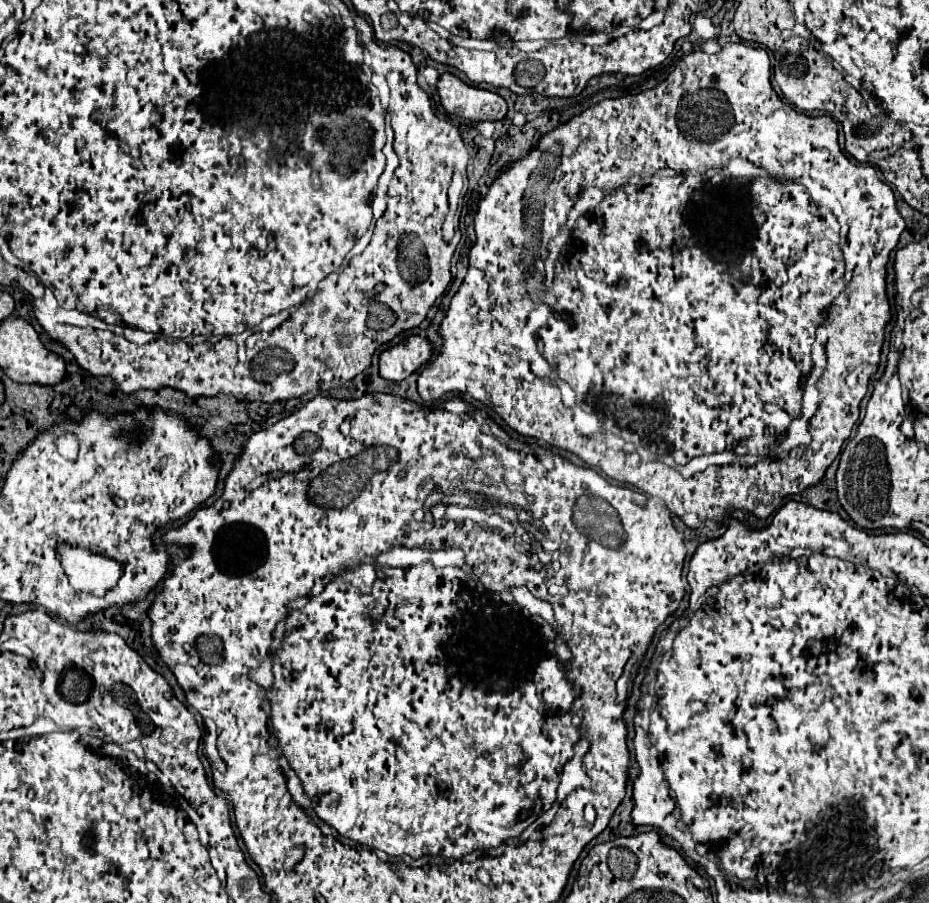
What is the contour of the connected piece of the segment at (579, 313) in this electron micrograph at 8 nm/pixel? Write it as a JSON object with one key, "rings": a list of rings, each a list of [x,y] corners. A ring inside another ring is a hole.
{"rings":[[[738,41],[738,43],[726,43],[726,45],[724,45],[724,47],[722,47],[722,49],[720,49],[720,51],[718,51],[718,53],[714,53],[714,55],[708,55],[708,53],[704,53],[704,51],[694,51],[694,53],[690,53],[690,55],[686,55],[686,57],[684,57],[684,59],[682,59],[682,61],[680,61],[680,63],[678,63],[678,65],[676,65],[676,69],[674,69],[674,71],[672,71],[672,73],[670,73],[670,75],[668,75],[668,77],[666,77],[666,79],[664,79],[664,81],[662,81],[662,83],[660,83],[660,85],[656,85],[656,87],[654,87],[654,89],[648,89],[648,91],[642,91],[642,93],[636,93],[636,95],[622,95],[622,97],[618,97],[618,99],[606,99],[606,101],[600,101],[600,103],[598,103],[598,105],[592,105],[592,107],[590,107],[590,109],[586,109],[586,111],[584,111],[584,113],[582,113],[582,115],[578,115],[578,117],[572,117],[572,119],[570,119],[570,121],[568,121],[568,123],[562,123],[562,125],[560,125],[560,127],[556,127],[556,129],[554,129],[554,131],[550,131],[550,133],[546,133],[546,135],[544,135],[544,137],[542,137],[542,139],[540,139],[540,143],[538,143],[538,147],[536,147],[536,149],[532,149],[532,151],[530,151],[530,155],[528,155],[528,157],[524,157],[524,159],[522,159],[522,161],[516,161],[516,163],[514,163],[514,165],[512,165],[512,167],[510,167],[510,169],[508,169],[508,171],[506,171],[506,173],[502,173],[502,175],[500,175],[500,177],[498,177],[498,179],[496,179],[496,181],[494,181],[494,185],[492,185],[492,187],[490,187],[490,191],[488,191],[488,193],[486,193],[486,195],[484,195],[484,199],[482,199],[482,201],[480,201],[480,203],[478,203],[478,211],[476,211],[476,217],[474,217],[474,229],[476,229],[476,237],[478,237],[478,239],[476,239],[476,243],[474,243],[474,245],[472,245],[472,249],[470,249],[470,255],[468,255],[468,257],[470,257],[470,267],[468,267],[468,273],[466,273],[466,277],[464,277],[464,283],[462,283],[462,287],[460,287],[460,289],[458,289],[458,292],[457,292],[457,293],[456,293],[456,294],[455,294],[455,295],[454,295],[454,299],[452,299],[452,303],[450,303],[450,309],[448,309],[448,315],[446,315],[446,319],[444,319],[444,321],[442,321],[442,325],[440,325],[440,335],[442,335],[442,337],[444,337],[444,347],[442,347],[442,351],[440,351],[440,353],[438,353],[438,355],[436,355],[436,359],[434,359],[434,361],[430,361],[430,362],[429,362],[429,363],[428,363],[428,365],[426,365],[426,367],[424,367],[424,371],[422,371],[422,373],[420,373],[420,377],[418,377],[418,393],[420,393],[420,397],[422,397],[422,399],[424,399],[424,401],[438,401],[438,399],[442,399],[442,397],[444,397],[444,395],[446,395],[446,393],[456,393],[456,392],[457,392],[457,391],[458,391],[458,392],[459,392],[459,393],[468,393],[468,395],[472,395],[472,397],[474,397],[474,399],[478,399],[478,401],[480,401],[480,403],[484,403],[484,405],[486,405],[486,407],[490,407],[490,409],[494,409],[494,411],[496,411],[496,413],[498,413],[498,415],[500,415],[500,417],[502,417],[502,419],[504,419],[504,421],[506,421],[506,425],[508,425],[508,427],[512,427],[512,429],[514,429],[514,431],[518,431],[518,433],[520,433],[520,435],[524,435],[524,437],[534,437],[534,439],[540,439],[540,441],[544,441],[544,443],[548,443],[548,445],[552,445],[552,447],[556,447],[556,449],[564,449],[564,451],[570,451],[570,453],[574,453],[574,455],[578,455],[578,457],[580,457],[580,459],[582,459],[582,461],[584,461],[584,463],[586,463],[586,465],[590,465],[590,467],[600,467],[600,469],[602,469],[602,473],[606,473],[606,475],[608,475],[608,477],[612,477],[612,479],[616,479],[616,481],[622,481],[622,483],[630,483],[630,485],[634,485],[634,487],[636,487],[636,489],[638,489],[638,491],[642,491],[642,483],[644,483],[644,491],[646,491],[646,493],[648,493],[648,495],[652,495],[652,493],[654,493],[654,495],[658,495],[658,497],[660,497],[660,495],[664,495],[664,499],[666,499],[666,507],[668,507],[668,509],[670,509],[670,511],[672,511],[672,513],[674,513],[674,515],[678,515],[678,517],[680,517],[680,519],[682,519],[682,521],[684,521],[684,523],[686,523],[686,525],[688,525],[688,527],[704,527],[704,525],[720,525],[720,523],[722,523],[722,517],[724,517],[724,511],[730,511],[730,509],[748,509],[748,511],[750,511],[750,513],[754,513],[754,515],[756,515],[756,517],[760,517],[760,519],[764,519],[764,517],[768,517],[768,515],[770,515],[770,513],[772,513],[772,511],[774,511],[774,509],[776,509],[776,507],[780,507],[780,503],[782,503],[782,499],[784,499],[784,497],[786,497],[786,495],[794,495],[794,493],[800,493],[800,491],[804,491],[804,489],[806,489],[806,487],[810,487],[810,485],[814,485],[814,483],[818,483],[818,481],[820,481],[820,479],[822,479],[822,477],[824,477],[824,471],[826,471],[826,469],[828,469],[828,465],[830,465],[830,463],[832,463],[832,461],[834,461],[834,459],[836,459],[836,457],[838,457],[838,453],[840,453],[840,451],[842,451],[842,445],[844,445],[844,441],[846,441],[846,439],[848,439],[848,437],[850,437],[850,433],[852,433],[852,427],[854,427],[854,423],[856,423],[856,421],[858,421],[858,411],[860,411],[860,409],[858,409],[858,407],[860,407],[860,401],[862,401],[862,399],[864,399],[864,396],[865,396],[865,395],[866,395],[866,393],[867,393],[867,389],[868,389],[868,385],[869,385],[869,380],[870,380],[870,378],[871,378],[871,377],[872,377],[872,373],[875,373],[875,372],[876,372],[876,370],[877,370],[877,367],[878,367],[878,365],[879,365],[879,363],[880,363],[880,354],[881,354],[881,349],[882,349],[882,343],[884,343],[884,327],[886,327],[886,323],[888,323],[888,321],[890,321],[890,305],[888,305],[888,299],[886,299],[886,285],[884,285],[884,277],[886,277],[886,263],[888,263],[888,257],[890,257],[890,251],[892,251],[892,249],[894,249],[894,247],[896,247],[896,243],[898,243],[898,239],[900,239],[900,233],[902,233],[902,231],[904,231],[904,227],[906,227],[906,225],[904,225],[904,219],[902,219],[902,217],[900,217],[900,213],[898,213],[898,209],[896,209],[896,201],[894,201],[894,193],[892,193],[892,189],[890,189],[890,187],[888,187],[888,185],[886,185],[886,183],[884,183],[884,181],[882,181],[882,179],[880,179],[880,177],[878,177],[878,173],[876,173],[876,169],[874,169],[874,167],[872,167],[872,165],[856,165],[856,163],[852,163],[852,161],[850,161],[850,159],[848,159],[848,157],[844,157],[844,153],[842,153],[842,149],[840,149],[840,145],[838,145],[838,127],[836,127],[836,123],[834,123],[834,119],[832,119],[832,117],[830,117],[830,115],[818,115],[818,117],[810,117],[810,115],[804,115],[804,113],[798,113],[798,111],[794,111],[794,109],[790,109],[790,107],[786,107],[786,103],[784,103],[784,101],[782,101],[782,99],[780,99],[780,95],[778,95],[778,93],[776,93],[776,91],[774,91],[774,87],[772,87],[772,81],[770,81],[770,59],[768,59],[768,53],[766,53],[766,49],[760,49],[760,47],[752,47],[752,45],[746,45],[746,43],[740,43],[740,41]],[[664,168],[671,168],[671,169],[673,169],[673,170],[676,170],[676,171],[677,171],[677,172],[678,172],[678,171],[679,171],[679,172],[681,172],[681,173],[686,173],[686,172],[691,172],[691,173],[692,173],[692,174],[695,174],[695,175],[698,175],[698,174],[699,174],[699,173],[704,173],[704,174],[705,174],[705,177],[706,177],[706,179],[707,179],[707,181],[708,181],[708,183],[704,183],[704,181],[702,181],[702,179],[698,179],[698,177],[688,177],[688,175],[676,175],[676,177],[644,177],[644,175],[654,175],[654,173],[656,173],[656,171],[660,171],[660,169],[664,169]],[[583,186],[591,186],[591,189],[586,189],[586,190],[584,190],[584,191],[581,191],[581,192],[580,192],[580,194],[579,194],[579,196],[578,196],[578,195],[576,195],[576,194],[577,194],[577,193],[578,193],[578,191],[580,191],[580,190],[581,190],[581,188],[582,188],[582,187],[583,187]],[[589,211],[592,211],[592,213],[590,213],[590,215],[588,215],[588,221],[590,221],[590,223],[588,223],[588,225],[578,225],[578,227],[576,227],[576,229],[574,229],[574,231],[572,231],[572,245],[570,245],[570,247],[568,247],[568,251],[566,251],[566,255],[564,255],[564,259],[560,259],[560,267],[558,267],[558,273],[556,273],[556,285],[554,285],[554,287],[552,287],[552,289],[548,289],[548,287],[551,287],[551,286],[552,286],[552,285],[553,285],[553,275],[554,275],[554,271],[555,271],[555,263],[556,263],[556,262],[557,262],[557,259],[556,259],[556,258],[553,258],[553,257],[559,257],[559,255],[561,255],[561,250],[562,250],[562,249],[563,249],[563,248],[564,248],[564,247],[565,247],[565,246],[566,246],[566,236],[565,236],[565,235],[563,235],[563,236],[564,236],[564,237],[562,237],[562,236],[560,236],[560,237],[556,237],[556,235],[558,235],[558,233],[560,233],[560,227],[562,227],[562,231],[564,231],[564,229],[566,229],[566,221],[575,221],[575,222],[576,222],[576,221],[577,221],[577,220],[578,220],[578,219],[579,219],[579,218],[580,218],[580,217],[582,217],[582,216],[583,216],[583,215],[586,215],[586,214],[588,214],[588,213],[589,213]],[[830,305],[832,305],[832,311],[830,311],[830,313],[828,313],[828,315],[826,315],[826,321],[824,321],[824,323],[822,323],[822,325],[826,325],[826,326],[820,326],[820,327],[822,327],[822,328],[820,328],[820,327],[819,327],[819,328],[817,328],[817,330],[816,330],[816,327],[818,327],[818,325],[820,325],[820,319],[822,319],[822,311],[824,311],[824,309],[828,309],[828,307],[830,307]],[[539,330],[540,330],[540,333],[538,333],[538,349],[540,349],[540,351],[542,351],[542,353],[544,353],[544,357],[546,357],[546,359],[548,359],[548,361],[550,361],[550,363],[549,363],[549,362],[548,362],[548,361],[547,361],[547,360],[546,360],[546,359],[545,359],[545,358],[544,358],[544,357],[543,357],[543,355],[542,355],[542,354],[541,354],[541,353],[540,353],[540,352],[539,352],[539,351],[538,351],[538,350],[537,350],[537,345],[536,345],[536,341],[535,341],[535,337],[536,337],[536,336],[535,336],[535,335],[536,335],[536,333],[537,333],[537,332],[538,332],[538,331],[539,331]],[[822,335],[826,335],[826,343],[824,343],[824,347],[823,347],[823,346],[822,346],[822,345],[821,345],[821,343],[820,343],[820,342],[819,342],[819,341],[818,341],[818,340],[822,340],[822,339],[823,339],[823,338],[825,338],[825,337],[823,337],[823,336],[822,336]],[[858,365],[864,365],[864,369],[863,369],[863,371],[862,371],[862,373],[861,373],[861,374],[860,374],[860,375],[859,375],[859,379],[858,379],[858,383],[857,383],[857,385],[856,385],[856,386],[855,386],[855,387],[852,387],[852,388],[850,388],[850,387],[846,387],[846,383],[844,383],[844,379],[846,379],[846,375],[848,375],[848,369],[854,369],[854,367],[858,367]],[[553,367],[558,367],[558,371],[560,371],[560,377],[562,377],[562,379],[564,379],[564,381],[568,381],[568,383],[570,383],[570,386],[569,386],[569,385],[568,385],[568,384],[561,384],[561,383],[565,383],[565,382],[564,382],[564,381],[562,381],[562,380],[560,380],[560,379],[559,379],[559,378],[558,378],[558,377],[557,377],[557,376],[556,376],[556,375],[555,375],[555,372],[554,372],[554,370],[552,370],[552,369],[551,369],[551,368],[553,368]],[[574,391],[576,391],[576,393],[578,393],[578,401],[580,401],[580,399],[582,399],[582,401],[584,401],[584,403],[582,403],[582,407],[584,407],[584,409],[586,409],[586,411],[591,411],[591,412],[586,412],[586,411],[584,411],[584,410],[583,410],[583,409],[582,409],[582,408],[581,408],[581,406],[580,406],[580,404],[578,404],[578,403],[577,403],[577,401],[576,401],[576,394],[575,394],[575,392],[574,392]],[[600,409],[602,409],[602,411],[604,411],[604,413],[610,413],[610,417],[612,417],[612,421],[614,421],[614,419],[616,419],[616,421],[618,421],[618,425],[620,425],[620,427],[626,427],[626,429],[628,429],[628,431],[634,431],[634,433],[638,433],[638,435],[640,435],[640,437],[642,437],[642,443],[644,443],[644,445],[646,445],[646,447],[650,447],[650,449],[652,449],[652,451],[656,451],[656,449],[658,449],[658,453],[670,453],[670,455],[672,455],[672,457],[674,457],[674,461],[676,461],[676,463],[678,463],[678,465],[684,465],[684,463],[687,463],[687,464],[686,464],[686,465],[685,465],[685,466],[681,466],[681,467],[680,467],[680,468],[678,468],[678,471],[679,471],[679,473],[678,473],[678,471],[676,471],[676,469],[674,469],[674,467],[668,467],[668,465],[666,465],[666,463],[664,463],[664,462],[663,462],[663,461],[662,461],[662,460],[661,460],[661,459],[660,459],[660,458],[658,458],[658,455],[656,455],[656,453],[652,453],[652,451],[650,451],[650,449],[646,449],[646,447],[638,447],[638,453],[640,453],[640,455],[638,455],[638,453],[618,453],[618,451],[612,451],[612,449],[602,449],[602,447],[600,447],[600,445],[602,445],[602,443],[604,443],[604,435],[602,435],[602,433],[604,433],[604,434],[606,434],[606,435],[609,435],[609,436],[611,436],[611,433],[614,433],[614,432],[612,432],[612,431],[611,431],[611,430],[606,430],[606,426],[605,426],[605,421],[603,421],[603,420],[602,420],[602,419],[601,419],[601,418],[600,418],[600,415],[601,415],[601,414],[602,414],[602,412],[601,412],[601,411],[600,411]]]}

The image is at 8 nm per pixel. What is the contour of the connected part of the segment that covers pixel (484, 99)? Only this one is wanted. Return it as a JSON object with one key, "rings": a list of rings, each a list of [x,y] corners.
{"rings":[[[452,73],[440,75],[440,103],[448,113],[468,121],[500,121],[506,117],[506,101],[494,91],[466,85]]]}

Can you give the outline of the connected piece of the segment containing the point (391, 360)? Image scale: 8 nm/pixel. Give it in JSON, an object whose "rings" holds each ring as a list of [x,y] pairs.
{"rings":[[[410,335],[406,341],[384,349],[380,355],[380,375],[390,381],[402,381],[430,361],[434,345],[428,337]]]}

